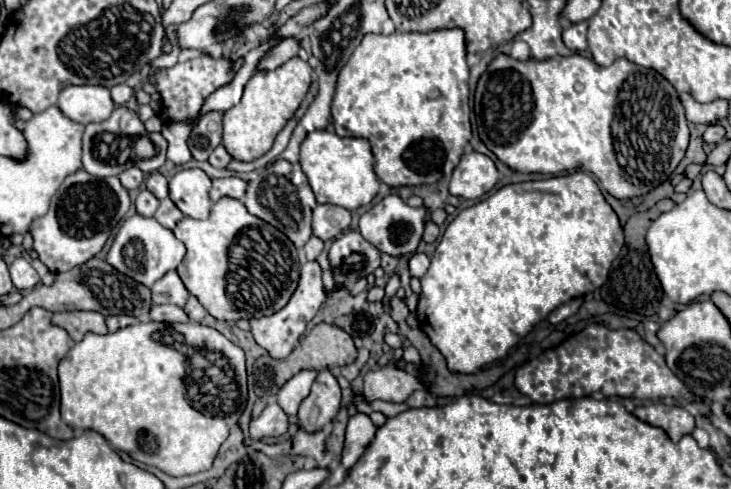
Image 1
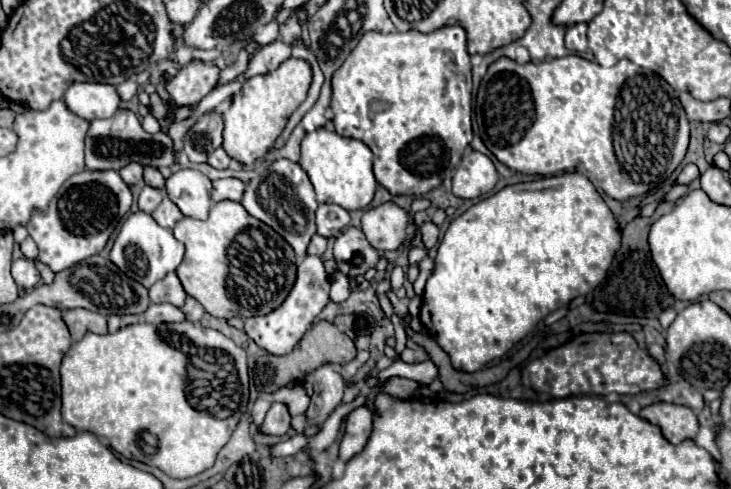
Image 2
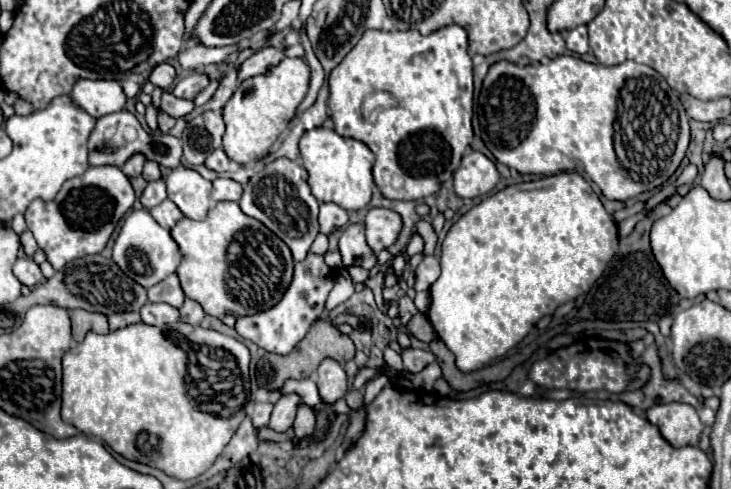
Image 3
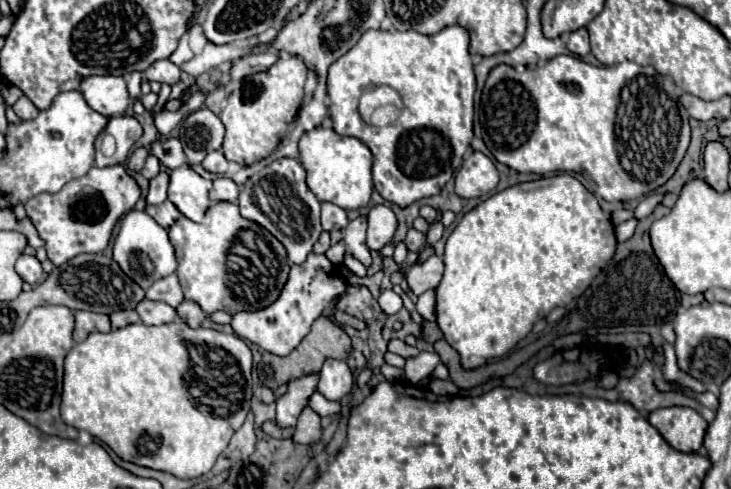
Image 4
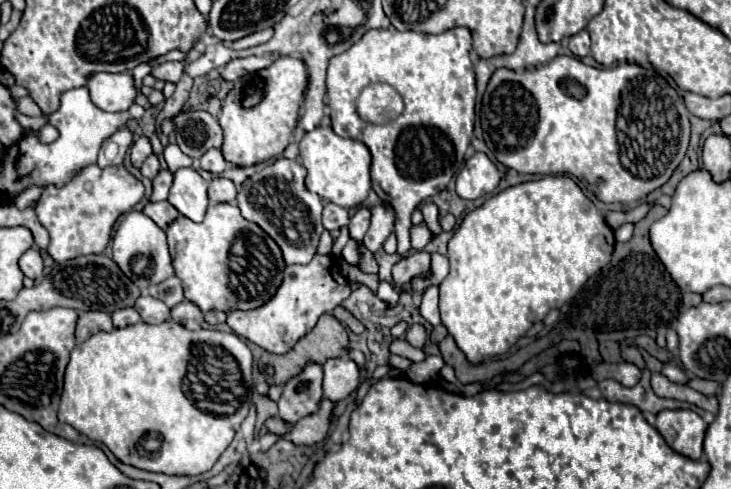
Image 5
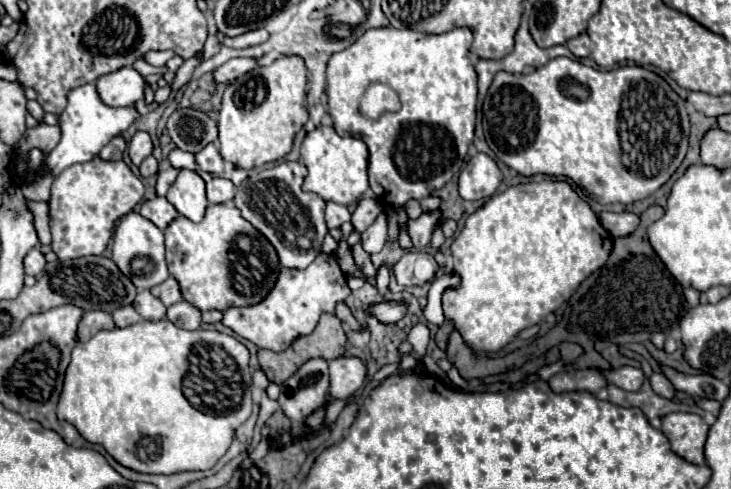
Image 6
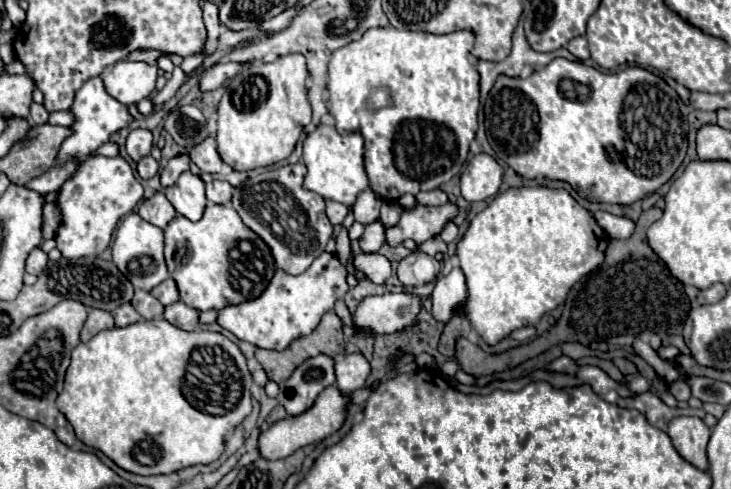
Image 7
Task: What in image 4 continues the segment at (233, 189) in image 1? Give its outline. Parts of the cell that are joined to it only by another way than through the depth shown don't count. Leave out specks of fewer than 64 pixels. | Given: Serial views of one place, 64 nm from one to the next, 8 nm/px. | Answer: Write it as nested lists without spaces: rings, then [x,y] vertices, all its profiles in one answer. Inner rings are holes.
[[[216,178],[214,186],[210,190],[212,202],[236,202],[238,200],[238,186],[230,178]]]

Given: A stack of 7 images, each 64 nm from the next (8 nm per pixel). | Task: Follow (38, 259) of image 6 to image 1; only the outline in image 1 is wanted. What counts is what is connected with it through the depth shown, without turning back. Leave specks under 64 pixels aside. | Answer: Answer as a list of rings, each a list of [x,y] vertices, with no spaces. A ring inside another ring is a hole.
[[[16,258],[12,264],[10,264],[10,276],[12,276],[12,282],[18,290],[32,290],[38,282],[40,282],[40,276],[38,272],[32,268],[32,264],[24,258]]]

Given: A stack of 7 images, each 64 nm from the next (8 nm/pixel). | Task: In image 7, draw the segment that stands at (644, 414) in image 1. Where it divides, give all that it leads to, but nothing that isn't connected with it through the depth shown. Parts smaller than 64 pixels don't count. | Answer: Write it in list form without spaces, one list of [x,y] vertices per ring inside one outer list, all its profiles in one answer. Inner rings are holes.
[[[690,416],[674,418],[668,424],[668,436],[672,438],[674,448],[680,452],[682,458],[686,458],[690,464],[694,464],[704,472],[710,470],[706,456],[710,428],[700,418],[690,418]]]

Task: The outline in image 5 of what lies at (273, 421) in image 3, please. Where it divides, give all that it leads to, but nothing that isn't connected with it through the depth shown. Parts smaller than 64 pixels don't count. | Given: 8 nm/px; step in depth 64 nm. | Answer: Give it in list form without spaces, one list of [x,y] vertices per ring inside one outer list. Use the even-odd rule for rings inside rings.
[[[316,362],[306,364],[298,376],[290,378],[278,400],[280,418],[296,424],[300,418],[316,414],[322,402],[322,378],[324,368]]]

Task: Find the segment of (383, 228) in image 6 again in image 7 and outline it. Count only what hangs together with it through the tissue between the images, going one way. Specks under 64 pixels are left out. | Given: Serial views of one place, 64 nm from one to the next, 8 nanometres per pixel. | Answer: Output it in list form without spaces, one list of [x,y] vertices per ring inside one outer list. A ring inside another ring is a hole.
[[[376,220],[376,222],[368,224],[358,242],[360,242],[360,248],[364,252],[378,252],[384,244],[384,226],[382,226],[382,222]]]

